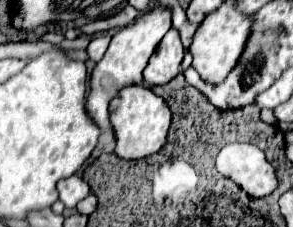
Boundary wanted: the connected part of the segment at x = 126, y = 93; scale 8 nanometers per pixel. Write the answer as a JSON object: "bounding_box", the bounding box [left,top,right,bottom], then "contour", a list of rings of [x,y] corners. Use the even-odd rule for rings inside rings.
{"bounding_box":[111,85,173,159],"contour":[[[143,85],[123,87],[119,95],[111,101],[111,123],[117,137],[115,153],[121,159],[143,159],[153,153],[159,153],[161,147],[167,143],[171,119],[173,115],[167,109],[165,101],[159,95],[155,95],[151,89]]]}

